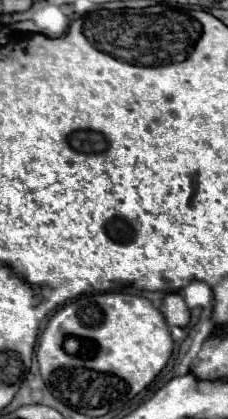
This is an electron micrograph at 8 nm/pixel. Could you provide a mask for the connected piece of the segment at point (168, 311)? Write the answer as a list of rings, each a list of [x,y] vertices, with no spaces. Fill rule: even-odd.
[[[177,292],[165,294],[165,298],[161,302],[161,312],[169,326],[183,328],[189,324],[189,308],[187,308],[185,300],[181,298],[181,294],[177,294]]]

